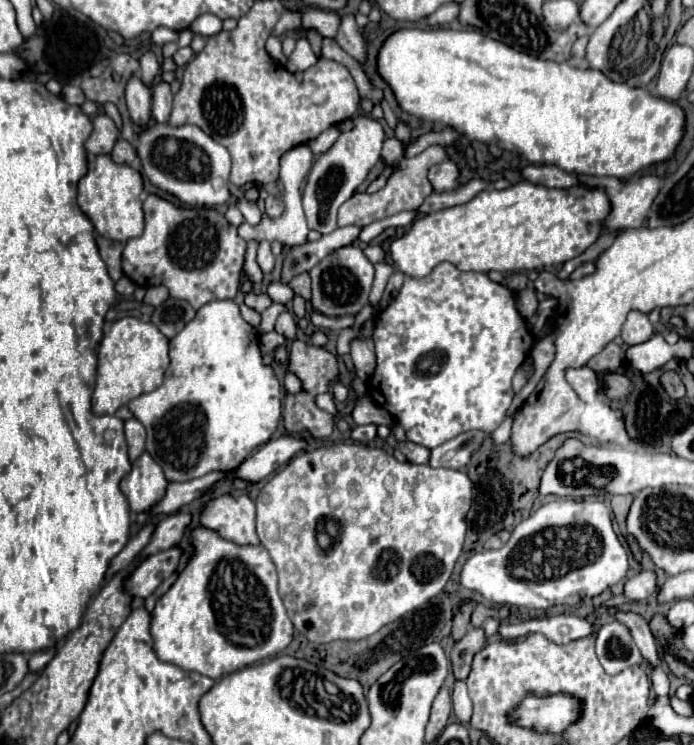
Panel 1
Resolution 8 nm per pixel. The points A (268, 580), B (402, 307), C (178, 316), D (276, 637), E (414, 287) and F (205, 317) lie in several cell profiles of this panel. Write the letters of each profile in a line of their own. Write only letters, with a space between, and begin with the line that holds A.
A D
B E
C
F

